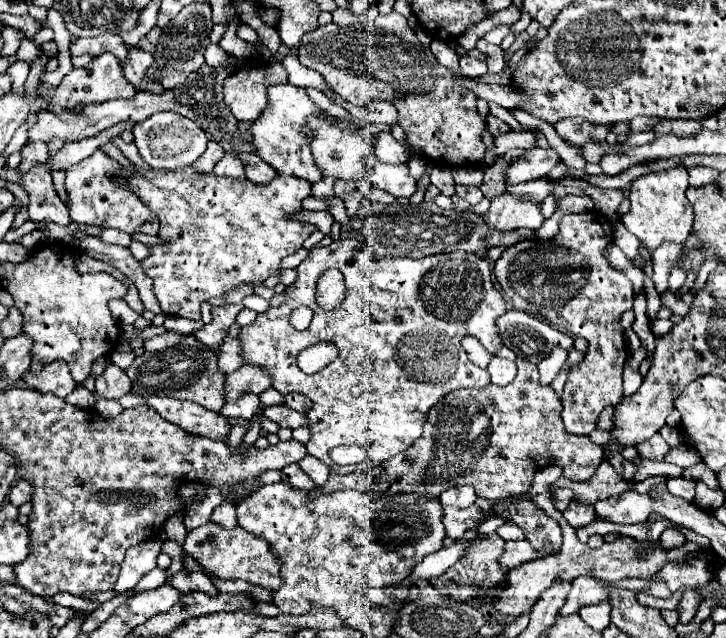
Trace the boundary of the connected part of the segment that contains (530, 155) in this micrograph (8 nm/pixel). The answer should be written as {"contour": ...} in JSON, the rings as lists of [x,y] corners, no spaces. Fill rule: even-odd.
{"contour":[[[552,148],[526,150],[522,158],[516,158],[506,166],[504,170],[506,186],[516,186],[516,184],[524,184],[530,180],[538,180],[546,176],[558,162],[560,162],[560,156]]]}

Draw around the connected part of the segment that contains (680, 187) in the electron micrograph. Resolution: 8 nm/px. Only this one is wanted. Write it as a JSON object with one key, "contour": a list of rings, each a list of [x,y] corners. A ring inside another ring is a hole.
{"contour":[[[682,164],[634,178],[630,184],[630,194],[628,194],[632,208],[628,214],[622,216],[622,224],[634,236],[638,236],[650,252],[658,248],[664,240],[684,242],[694,222],[694,208],[690,200],[686,198],[686,188],[688,188],[688,168]]]}

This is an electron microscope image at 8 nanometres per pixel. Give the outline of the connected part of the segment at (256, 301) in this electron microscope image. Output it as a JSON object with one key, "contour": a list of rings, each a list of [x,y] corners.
{"contour":[[[256,294],[246,296],[246,298],[244,298],[244,306],[250,308],[250,310],[254,310],[254,312],[266,312],[266,310],[268,310],[268,302],[266,302],[264,298],[256,296]]]}

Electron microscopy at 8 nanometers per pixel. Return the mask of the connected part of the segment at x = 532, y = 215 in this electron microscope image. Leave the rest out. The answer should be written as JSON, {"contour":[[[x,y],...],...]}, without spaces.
{"contour":[[[502,192],[494,196],[490,210],[486,212],[486,222],[500,230],[512,228],[540,228],[544,216],[540,204],[528,196],[514,196],[512,192]]]}

